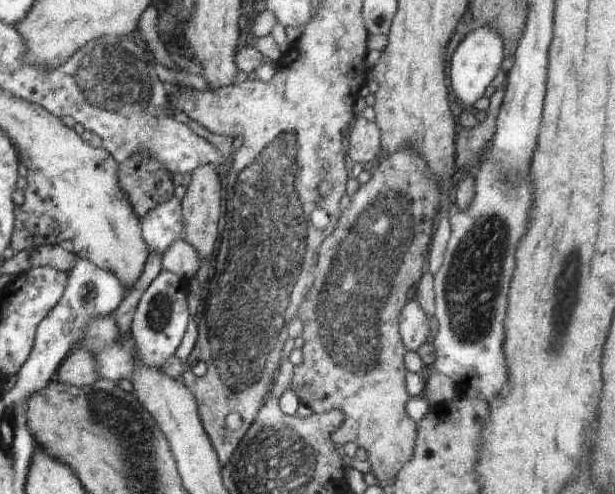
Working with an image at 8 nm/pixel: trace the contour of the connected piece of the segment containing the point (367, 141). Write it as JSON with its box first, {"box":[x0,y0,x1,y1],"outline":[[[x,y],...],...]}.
{"box":[346,116,381,163],"outline":[[[357,116],[354,119],[352,129],[347,131],[346,150],[347,155],[354,163],[370,163],[381,150],[380,129],[376,122],[366,121],[364,117]]]}

